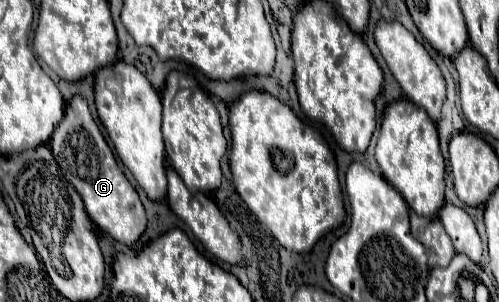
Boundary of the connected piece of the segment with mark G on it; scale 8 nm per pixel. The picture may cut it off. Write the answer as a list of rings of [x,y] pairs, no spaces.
[[[73,96],[65,108],[63,120],[57,124],[51,138],[51,152],[57,160],[65,178],[77,188],[81,194],[89,218],[105,232],[109,232],[115,240],[123,244],[133,244],[145,232],[145,210],[137,190],[125,178],[123,170],[115,162],[111,148],[107,146],[99,126],[95,124],[87,102],[81,96]]]

